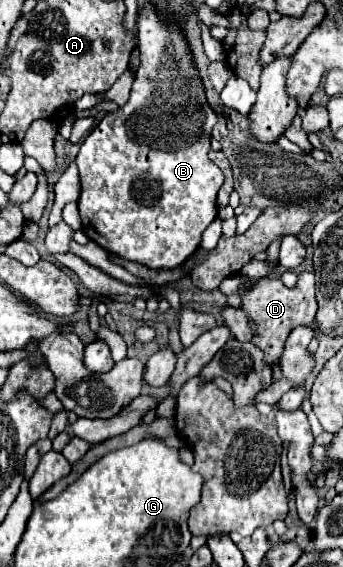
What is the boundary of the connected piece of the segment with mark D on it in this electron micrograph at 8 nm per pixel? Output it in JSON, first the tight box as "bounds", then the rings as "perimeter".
{"bounds":[223,273,317,365],"perimeter":[[[301,273],[297,287],[287,289],[279,279],[259,279],[257,285],[253,285],[251,291],[243,295],[241,307],[225,307],[223,309],[223,321],[233,331],[237,341],[253,341],[261,351],[265,353],[265,361],[271,365],[273,361],[279,361],[285,339],[289,331],[297,325],[309,325],[317,311],[317,299],[315,299],[315,275],[313,273]]]}

